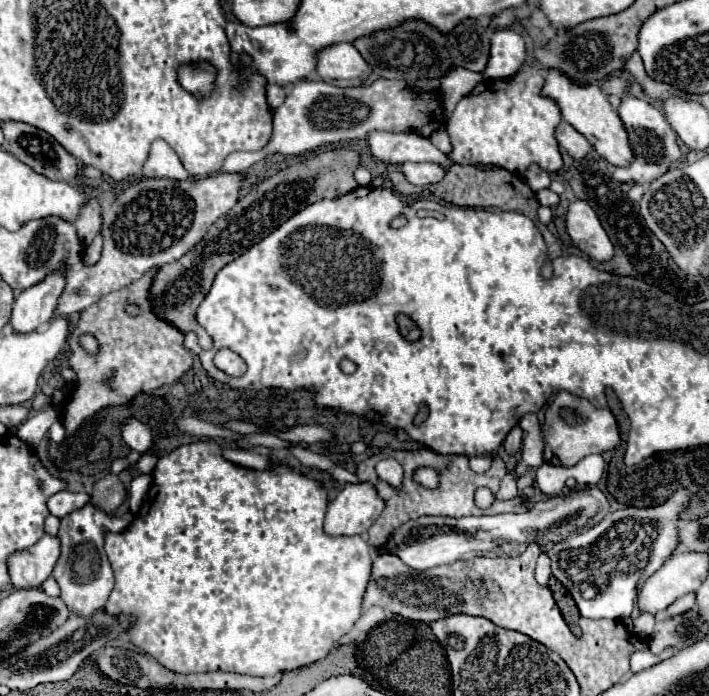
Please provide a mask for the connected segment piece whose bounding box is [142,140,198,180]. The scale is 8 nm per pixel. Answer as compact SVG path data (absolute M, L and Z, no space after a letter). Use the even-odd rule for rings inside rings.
M156 140L152 144L152 152L148 156L148 162L142 170L142 178L172 178L172 180L198 180L196 176L190 176L184 166L180 164L178 156L166 142Z

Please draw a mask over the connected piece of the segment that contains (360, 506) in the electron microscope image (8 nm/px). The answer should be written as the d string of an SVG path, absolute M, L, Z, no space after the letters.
M370 482L346 484L328 506L324 530L330 536L364 536L384 506L386 502Z

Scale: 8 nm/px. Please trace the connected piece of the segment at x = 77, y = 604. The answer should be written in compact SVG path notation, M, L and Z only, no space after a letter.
M86 504L84 508L74 510L60 520L58 538L62 544L62 554L52 570L52 578L58 582L62 590L60 598L66 602L70 612L90 618L104 608L114 586L114 576L104 552L104 532L122 532L130 522L132 514L126 514L126 518L114 518L92 504Z

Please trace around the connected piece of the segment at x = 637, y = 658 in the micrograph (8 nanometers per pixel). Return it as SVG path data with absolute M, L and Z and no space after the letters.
M638 650L638 652L634 652L630 666L632 666L632 672L640 672L640 670L654 666L656 662L660 662L660 656L654 656L650 650Z

